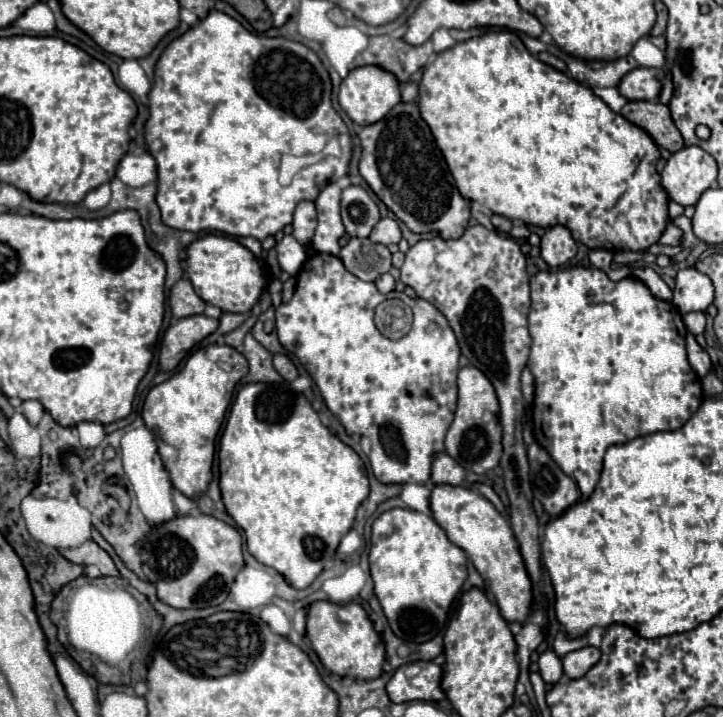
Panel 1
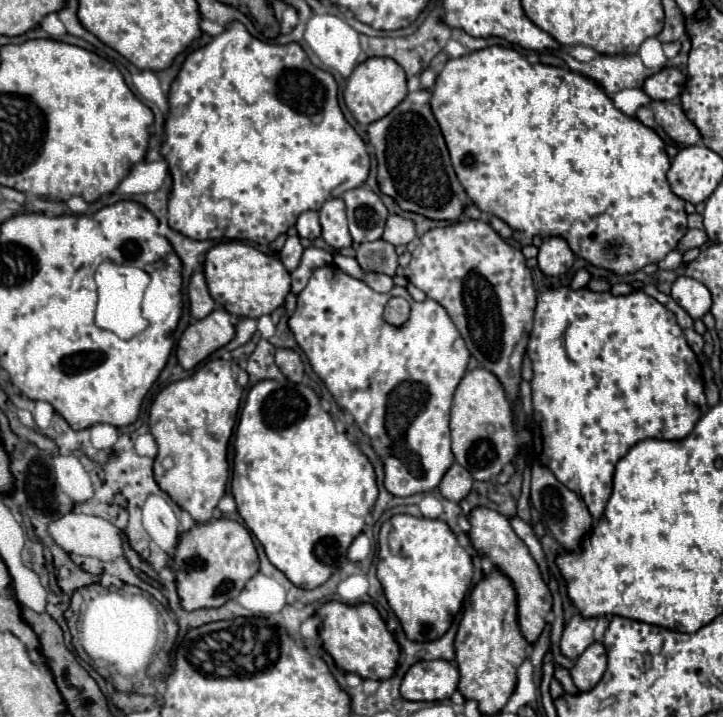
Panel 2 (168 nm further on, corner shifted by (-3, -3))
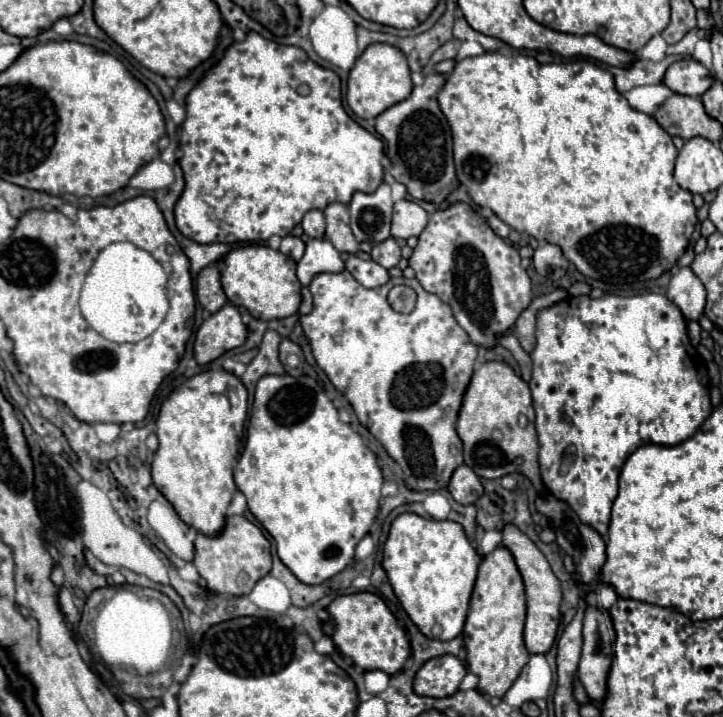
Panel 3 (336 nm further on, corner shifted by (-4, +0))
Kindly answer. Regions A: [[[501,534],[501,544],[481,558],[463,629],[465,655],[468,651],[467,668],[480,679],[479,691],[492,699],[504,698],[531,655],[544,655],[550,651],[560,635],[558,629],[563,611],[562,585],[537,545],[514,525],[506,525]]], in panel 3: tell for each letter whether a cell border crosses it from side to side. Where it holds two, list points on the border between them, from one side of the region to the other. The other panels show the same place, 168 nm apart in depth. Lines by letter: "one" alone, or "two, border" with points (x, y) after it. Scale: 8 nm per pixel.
A: two, border (501, 543), (510, 551), (524, 585), (526, 616), (523, 640), (530, 655)

